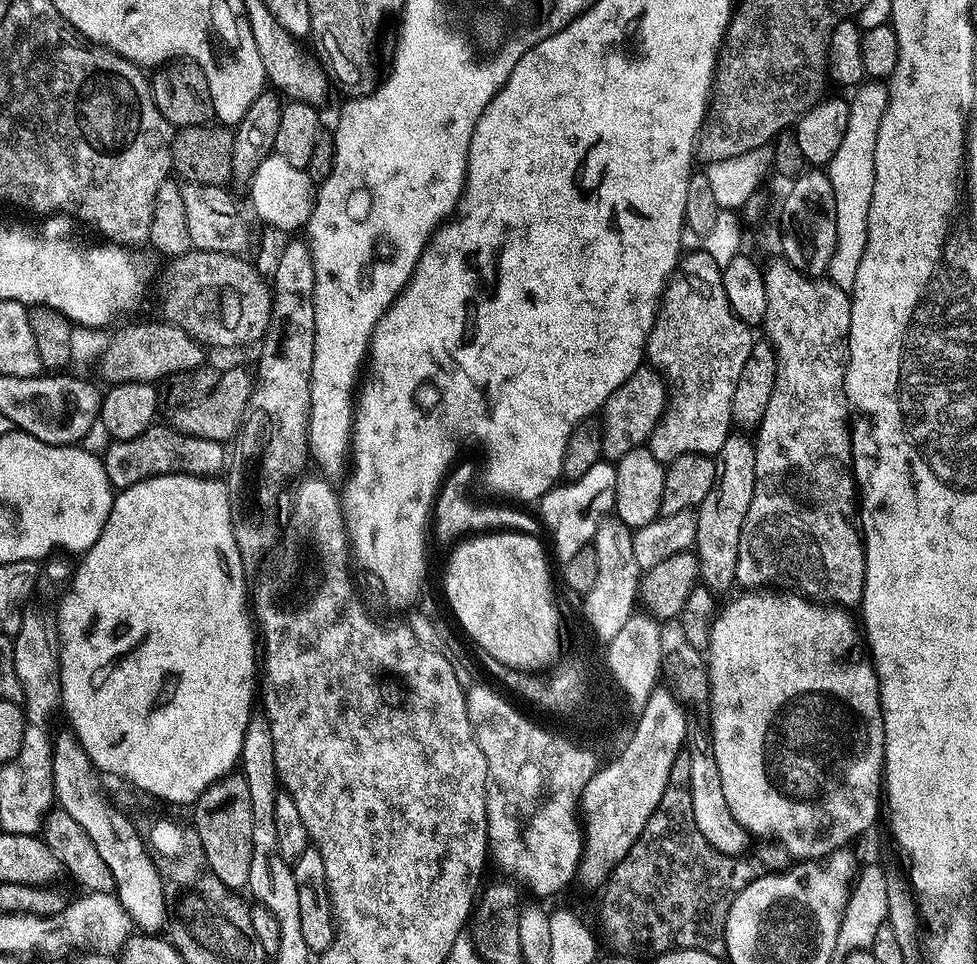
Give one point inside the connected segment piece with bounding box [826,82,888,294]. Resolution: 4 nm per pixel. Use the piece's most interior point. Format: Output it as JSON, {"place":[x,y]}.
{"place":[851,172]}

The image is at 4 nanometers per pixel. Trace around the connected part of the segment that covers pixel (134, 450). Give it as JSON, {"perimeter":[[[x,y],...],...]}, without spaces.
{"perimeter":[[[153,426],[142,434],[138,434],[138,438],[112,440],[109,445],[109,448],[102,452],[102,461],[106,478],[116,490],[129,488],[155,476],[216,478],[226,468],[225,445],[221,441],[194,438],[190,434],[182,434],[171,426],[165,426],[165,428]]]}

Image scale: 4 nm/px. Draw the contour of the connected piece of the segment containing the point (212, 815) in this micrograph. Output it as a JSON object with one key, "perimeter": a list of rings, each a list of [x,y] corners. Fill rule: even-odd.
{"perimeter":[[[234,774],[214,784],[200,796],[194,805],[191,823],[201,839],[206,862],[210,870],[233,890],[247,889],[250,878],[250,854],[252,853],[252,815],[250,814],[250,790],[243,775]]]}

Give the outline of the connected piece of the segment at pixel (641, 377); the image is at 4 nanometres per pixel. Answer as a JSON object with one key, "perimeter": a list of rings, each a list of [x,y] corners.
{"perimeter":[[[642,366],[610,394],[602,409],[602,434],[603,459],[615,462],[622,458],[622,454],[630,454],[630,450],[643,448],[647,445],[652,431],[660,425],[666,409],[670,404],[670,389],[661,373],[651,366]]]}

